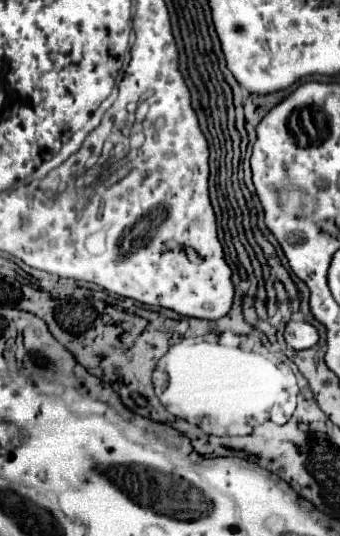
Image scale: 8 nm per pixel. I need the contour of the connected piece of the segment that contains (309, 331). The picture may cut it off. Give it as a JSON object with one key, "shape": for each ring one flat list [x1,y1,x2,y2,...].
{"shape":[[289,321,287,327,285,327,285,341,295,351,311,349,311,347,315,347,319,343,319,331,311,323]]}

